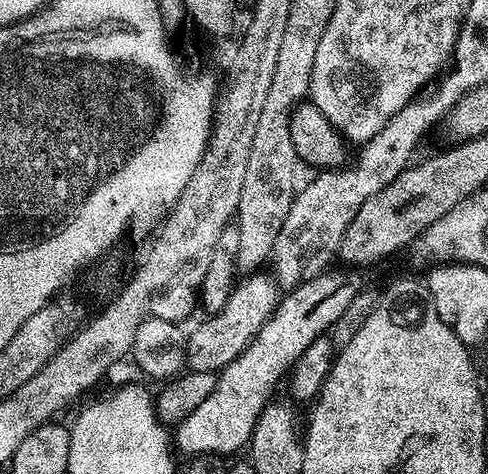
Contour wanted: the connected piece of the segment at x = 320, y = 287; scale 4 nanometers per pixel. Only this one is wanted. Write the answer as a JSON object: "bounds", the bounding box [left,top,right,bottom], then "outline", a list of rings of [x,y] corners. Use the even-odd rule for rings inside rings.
{"bounds":[173,269,356,456],"outline":[[[328,269],[326,272],[317,275],[313,280],[301,284],[297,288],[286,291],[280,297],[279,303],[275,306],[275,311],[261,324],[257,336],[243,349],[232,362],[223,370],[218,371],[216,386],[209,396],[189,412],[186,419],[174,427],[173,442],[176,447],[184,450],[184,455],[194,456],[196,454],[214,454],[216,456],[228,456],[234,450],[239,450],[248,445],[251,434],[255,431],[257,420],[261,412],[272,401],[271,393],[275,390],[275,385],[279,382],[279,377],[283,373],[290,371],[300,356],[306,352],[307,346],[313,344],[318,338],[324,337],[330,331],[334,322],[341,319],[341,314],[345,312],[349,304],[356,296],[355,278],[347,270]]]}

